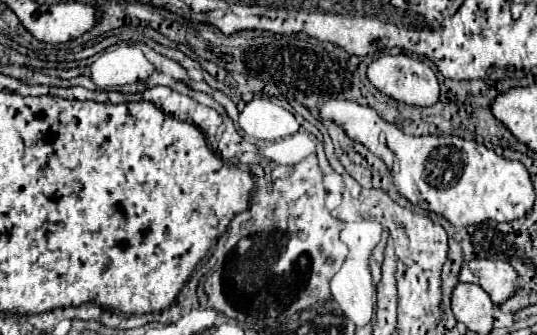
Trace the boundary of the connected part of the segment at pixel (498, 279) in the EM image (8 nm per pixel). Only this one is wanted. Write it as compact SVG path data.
M471 260L463 264L459 280L479 284L497 306L509 300L519 288L515 268L501 260Z

